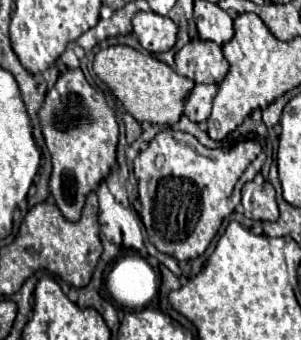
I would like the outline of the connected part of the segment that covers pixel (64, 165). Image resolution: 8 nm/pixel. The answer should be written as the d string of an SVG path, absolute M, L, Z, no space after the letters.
M80 68L60 74L38 112L42 134L52 156L50 194L66 220L78 220L88 192L96 190L116 164L118 122L102 92L94 90Z

